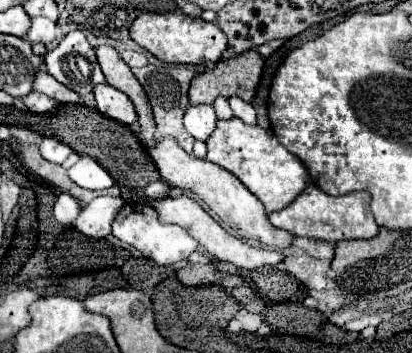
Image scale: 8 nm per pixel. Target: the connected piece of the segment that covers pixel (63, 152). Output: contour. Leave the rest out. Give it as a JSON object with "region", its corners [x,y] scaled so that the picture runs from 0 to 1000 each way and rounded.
{"region":[[[109,388],[104,405],[100,405],[100,439],[109,439],[114,456],[129,456],[129,462],[153,462],[167,439],[172,439],[172,416],[138,399],[138,394],[124,394],[124,388]]]}

